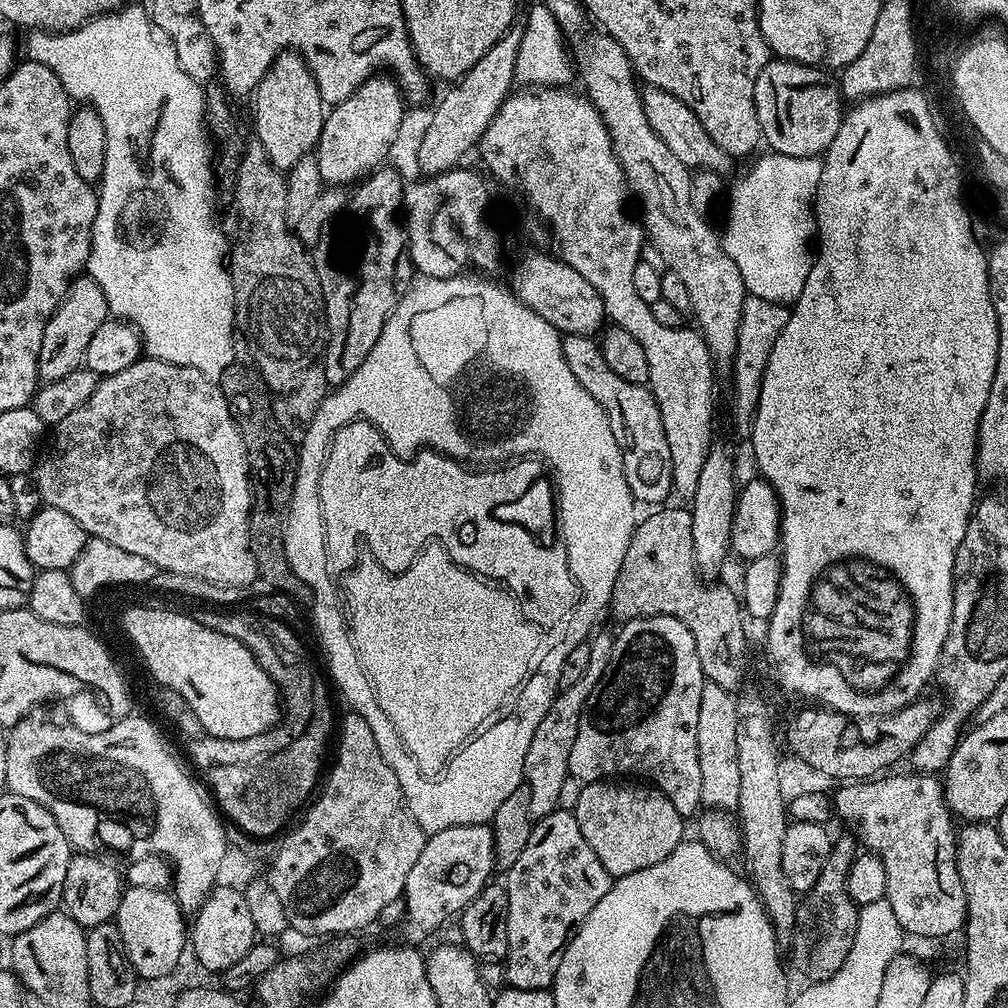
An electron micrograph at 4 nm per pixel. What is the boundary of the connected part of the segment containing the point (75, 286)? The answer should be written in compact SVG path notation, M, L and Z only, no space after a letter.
M77 276L42 334L42 346L38 350L37 377L44 384L49 384L58 382L58 378L66 378L66 374L74 374L83 365L90 338L94 338L98 326L102 326L102 322L108 319L110 313L102 286L98 286L98 282L94 282L92 276Z

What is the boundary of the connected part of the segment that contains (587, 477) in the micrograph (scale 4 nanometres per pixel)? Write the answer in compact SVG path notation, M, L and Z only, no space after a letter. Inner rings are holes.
M461 274L450 278L417 275L413 279L404 295L394 306L386 326L382 326L382 334L378 334L378 342L374 342L374 350L370 350L370 354L366 354L366 362L362 362L362 366L358 366L358 370L346 383L335 385L327 393L318 406L313 420L309 422L307 428L299 437L296 477L292 487L292 497L288 503L288 511L284 518L286 562L290 562L294 574L298 574L298 578L302 578L302 582L307 586L309 593L320 592L320 600L332 600L332 592L336 589L328 588L328 581L334 578L332 569L328 564L327 550L329 548L332 548L332 552L336 552L336 548L353 548L352 532L357 532L359 536L364 532L424 532L424 524L432 524L432 528L428 528L428 534L439 534L442 539L447 541L449 546L456 544L456 540L464 540L464 544L468 544L468 540L472 540L472 544L480 544L480 548L484 548L484 552L500 552L500 576L504 576L501 582L512 585L512 588L516 589L516 593L520 595L520 600L523 600L524 611L533 620L538 620L540 623L551 623L558 620L560 616L564 615L564 612L567 612L568 608L572 607L576 598L576 588L573 588L572 585L574 578L579 578L580 583L584 584L583 608L580 608L580 612L577 612L576 620L572 620L572 628L568 628L568 644L560 644L560 656L552 656L552 660L544 662L543 667L540 668L540 675L536 676L535 680L532 680L531 684L528 684L528 687L524 690L523 699L520 700L520 709L505 715L491 729L490 734L473 736L453 756L442 775L431 782L421 776L416 761L407 752L406 746L402 746L402 738L398 738L398 730L394 728L390 718L382 712L382 707L378 706L374 690L371 689L362 666L356 668L356 664L352 664L352 668L326 668L328 676L336 672L336 677L331 680L331 683L334 688L340 691L341 698L349 704L347 707L362 718L366 718L366 723L370 725L370 731L374 734L374 743L377 744L386 766L390 766L390 770L394 770L394 778L398 778L398 786L404 795L404 804L408 807L408 812L416 819L418 826L422 826L425 834L441 832L454 826L488 824L494 818L498 806L501 806L502 802L520 784L524 783L524 763L526 762L526 750L530 750L530 738L534 738L534 730L538 730L538 722L542 722L542 718L546 718L546 710L550 710L556 693L561 689L560 681L556 678L556 672L562 674L562 662L566 662L566 654L570 654L570 650L574 650L574 646L585 643L589 639L590 633L597 627L597 625L595 626L596 619L603 612L605 615L606 609L611 605L614 582L618 578L618 570L622 570L622 558L626 558L626 546L630 546L632 531L635 530L638 523L638 515L636 516L638 501L632 495L630 486L626 482L622 454L618 442L614 438L614 430L610 430L608 415L604 413L602 406L598 406L598 402L594 402L594 398L582 386L582 382L578 382L578 378L574 378L573 371L566 364L566 358L562 354L562 334L554 326L550 326L550 322L546 322L546 318L542 318L534 310L530 310L530 306L521 304L515 291L508 289L507 292L502 285L495 284L492 280L483 280L480 276L483 275ZM520 444L544 444L544 450L540 446L520 448ZM419 448L431 448L431 450L418 453L413 460L403 460L400 457L412 456ZM550 463L552 463L553 470L556 471L556 484L560 487L560 524L564 528L568 528L568 537L564 540L568 552L560 545L560 540L556 537L556 504L552 501L552 484L548 480L542 480L548 472ZM424 508L444 508L444 512L440 512L440 520L432 520L432 516L428 516L428 512L424 512Z

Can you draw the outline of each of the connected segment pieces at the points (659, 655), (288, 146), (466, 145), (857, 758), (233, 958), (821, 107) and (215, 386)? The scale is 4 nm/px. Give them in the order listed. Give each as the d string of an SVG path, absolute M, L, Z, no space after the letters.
M673 616L629 620L621 628L624 629L620 633L617 631L612 641L606 674L602 674L598 686L594 686L594 694L590 694L582 710L578 738L574 738L574 750L570 750L569 777L585 785L615 777L615 772L633 772L636 775L633 777L643 778L649 785L666 794L666 798L674 802L674 810L678 810L680 816L695 817L702 808L702 766L698 766L698 706L702 706L702 690L706 681L702 662L698 662L694 634L690 634L690 630L686 630L686 626Z
M291 50L280 53L270 70L260 79L254 93L255 100L255 139L260 141L270 162L276 168L293 168L303 156L309 155L320 141L326 115L325 102L303 56Z
M519 27L509 28L508 33L498 38L498 42L494 42L494 46L490 46L490 50L486 50L486 54L482 54L482 58L478 58L467 74L455 81L449 87L452 89L431 109L433 118L418 151L421 175L436 176L448 172L457 167L471 149L475 149L486 126L490 126L494 114L513 91L522 36Z
M917 698L895 714L877 719L876 740L868 741L864 741L855 719L823 706L804 706L808 708L788 720L788 748L806 767L832 780L840 780L836 782L867 782L895 769L892 767L903 756L909 757L926 730L930 730L942 711L942 704L924 699Z
M239 887L213 888L193 920L196 921L190 924L190 952L196 955L197 962L208 972L224 973L257 943L256 927L250 919L250 909L246 907L246 898Z
M772 58L766 66L762 66L758 82L754 82L754 106L763 143L768 143L767 147L771 151L783 156L820 156L828 151L830 142L834 142L834 134L838 134L840 123L846 115L846 104L840 94L840 85L833 77L831 80L828 76L831 75L823 68L799 64L793 60Z
M141 358L126 366L126 370L118 370L118 374L103 377L90 398L86 398L86 402L82 402L82 406L78 406L78 410L73 410L67 418L62 418L62 422L54 426L54 432L56 437L52 440L48 457L44 456L34 468L40 498L47 507L62 510L62 514L70 514L70 518L74 518L74 522L78 522L78 526L82 526L89 537L114 542L118 550L127 550L129 554L147 558L149 562L154 562L159 571L193 576L206 582L229 584L242 589L247 589L248 584L257 583L254 554L248 548L248 519L252 513L253 485L248 471L248 455L240 428L230 414L230 406L217 381L202 374L202 370L194 370L190 366Z

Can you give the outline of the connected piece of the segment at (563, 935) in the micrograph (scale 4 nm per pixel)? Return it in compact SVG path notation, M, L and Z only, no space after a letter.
M557 810L535 821L529 841L523 847L518 862L506 871L508 890L508 917L506 918L506 938L508 939L508 958L503 961L504 976L507 987L518 990L548 990L556 981L558 962L566 954L566 946L576 937L582 922L602 902L606 890L610 890L614 877L608 873L606 866L598 862L598 854L590 850L590 842L582 838L578 822L571 811Z

